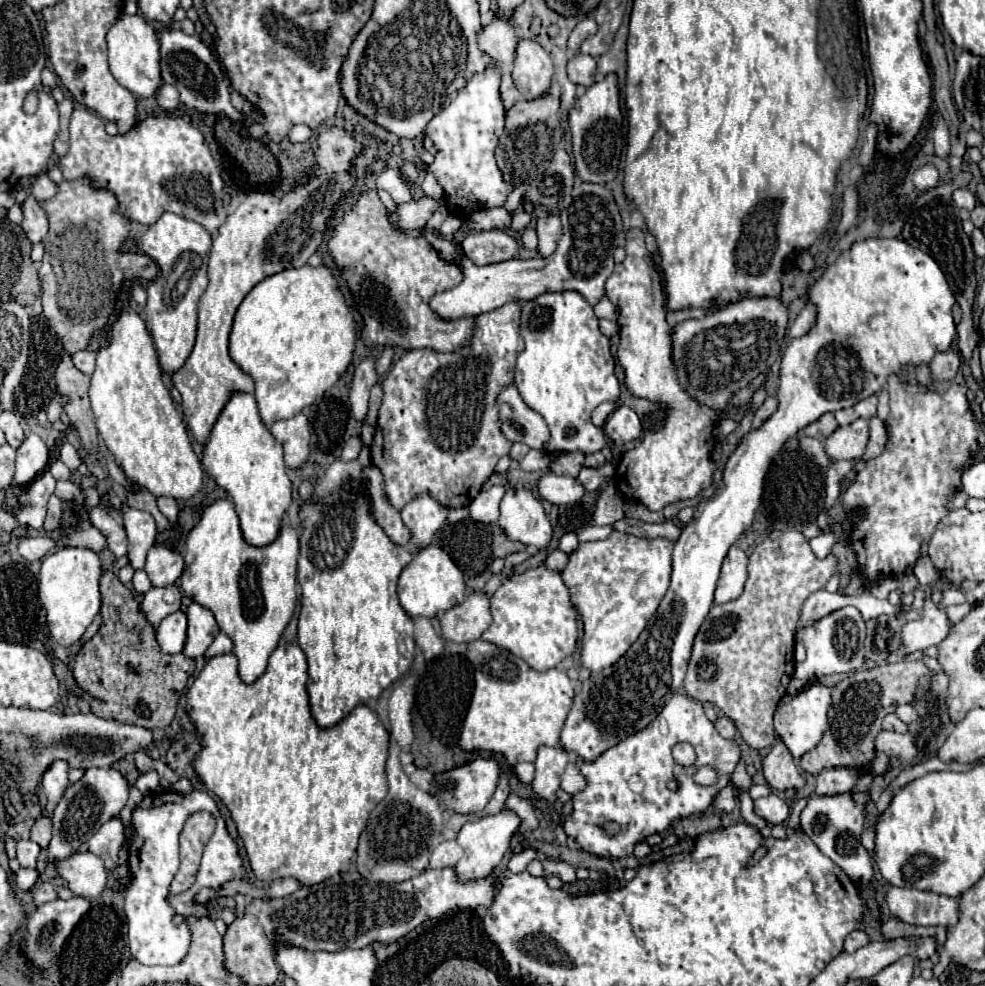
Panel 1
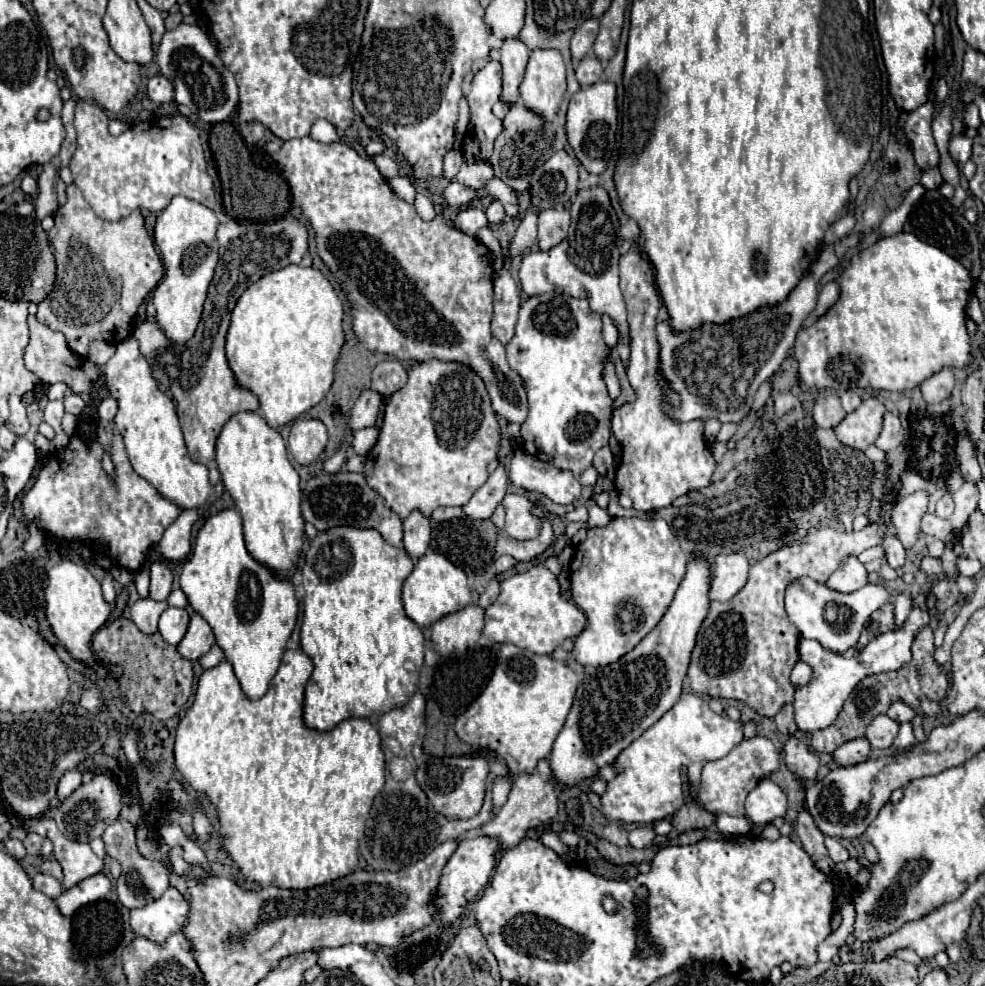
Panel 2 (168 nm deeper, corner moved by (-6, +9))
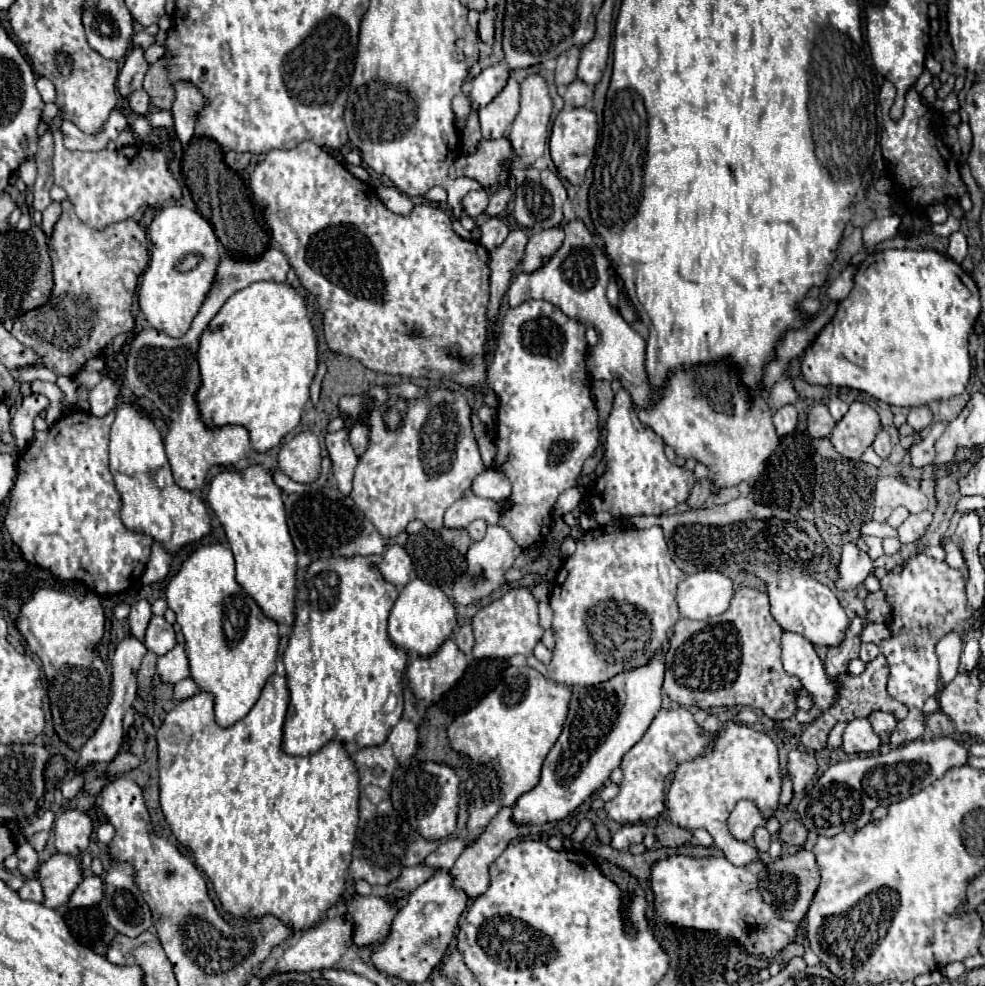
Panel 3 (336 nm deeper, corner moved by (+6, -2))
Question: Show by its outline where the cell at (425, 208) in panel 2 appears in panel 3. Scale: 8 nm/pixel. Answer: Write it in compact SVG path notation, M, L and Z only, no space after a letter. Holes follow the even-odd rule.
M382 185L382 187L378 187L376 189L376 193L378 193L378 197L380 197L380 201L392 211L392 213L396 213L396 215L408 215L410 211L412 211L412 201L404 195L404 193L400 193L396 187L386 187L386 185Z

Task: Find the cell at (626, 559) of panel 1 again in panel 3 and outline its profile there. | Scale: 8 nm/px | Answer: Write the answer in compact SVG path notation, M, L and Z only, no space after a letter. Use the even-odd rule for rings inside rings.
M606 525L596 531L586 531L576 541L574 555L568 557L560 569L550 595L550 607L554 611L552 629L556 637L552 661L548 663L550 679L570 687L590 687L604 683L618 673L646 665L660 651L662 643L668 639L668 631L680 619L674 597L678 583L684 579L686 573L682 573L668 555L664 531L658 525L648 529Z

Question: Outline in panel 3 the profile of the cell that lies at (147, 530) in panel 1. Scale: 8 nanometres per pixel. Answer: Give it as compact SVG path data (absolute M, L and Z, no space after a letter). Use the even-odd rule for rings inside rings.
M108 373L92 391L90 391L90 413L94 413L96 417L104 417L108 415L118 399L118 383L116 383L116 375Z

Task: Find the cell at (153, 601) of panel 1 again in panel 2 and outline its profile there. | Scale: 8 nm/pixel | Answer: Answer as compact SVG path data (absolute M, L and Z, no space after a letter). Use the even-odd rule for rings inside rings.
M150 596L148 598L142 598L142 602L136 602L132 604L130 612L132 612L132 620L134 624L144 632L144 634L152 634L158 630L158 618L160 614L168 608L168 602L162 600L152 600Z

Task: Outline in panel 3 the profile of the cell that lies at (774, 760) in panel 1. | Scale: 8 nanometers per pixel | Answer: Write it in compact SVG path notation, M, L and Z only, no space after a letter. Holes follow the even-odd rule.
M790 751L788 755L788 773L792 777L794 783L794 793L802 793L808 786L808 781L814 777L814 773L818 771L818 763L814 753L806 753L806 751Z

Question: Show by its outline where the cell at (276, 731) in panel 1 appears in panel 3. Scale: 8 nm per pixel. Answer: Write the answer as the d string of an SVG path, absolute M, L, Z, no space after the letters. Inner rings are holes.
M272 675L256 705L250 709L250 713L240 719L236 725L222 729L214 721L214 711L212 711L212 695L210 693L196 693L194 697L180 701L162 721L162 727L158 729L158 771L160 771L160 807L164 811L164 817L176 835L178 843L188 847L192 851L196 867L200 867L210 881L214 883L214 891L222 903L222 909L228 911L234 917L244 917L244 919L254 919L258 921L264 915L274 915L278 917L284 925L288 925L292 931L306 931L314 927L318 921L322 921L332 909L346 885L346 869L352 861L352 847L354 847L354 837L356 837L356 827L358 827L358 779L356 779L356 767L352 767L352 759L348 759L348 753L340 741L332 741L324 745L318 751L318 757L294 757L282 751L282 725L288 709L288 685L286 677Z

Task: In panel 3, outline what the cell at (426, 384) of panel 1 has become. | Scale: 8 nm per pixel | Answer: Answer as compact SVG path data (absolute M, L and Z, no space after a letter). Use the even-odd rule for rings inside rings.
M428 389L426 399L408 401L408 409L398 431L390 431L384 425L382 413L370 413L370 447L360 457L350 497L384 539L402 533L414 519L420 519L428 529L442 529L444 511L454 501L458 501L466 489L470 489L472 479L480 471L484 471L484 463L476 445L476 437L472 433L470 407L464 395L448 389Z

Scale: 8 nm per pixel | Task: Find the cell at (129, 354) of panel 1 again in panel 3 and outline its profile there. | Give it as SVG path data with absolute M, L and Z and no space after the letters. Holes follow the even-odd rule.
M118 401L116 421L112 423L112 429L110 429L110 473L114 477L116 491L122 497L120 517L128 531L152 537L170 555L178 553L186 545L198 543L202 537L210 533L210 517L208 517L206 505L194 493L184 491L174 483L170 473L170 463L164 453L164 443L154 421L150 417L142 417L142 413L128 401Z

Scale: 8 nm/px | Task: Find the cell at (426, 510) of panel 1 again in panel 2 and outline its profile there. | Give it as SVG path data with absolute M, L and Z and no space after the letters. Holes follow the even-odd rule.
M414 510L404 520L404 550L416 560L420 558L430 544L430 518L424 516L420 510Z

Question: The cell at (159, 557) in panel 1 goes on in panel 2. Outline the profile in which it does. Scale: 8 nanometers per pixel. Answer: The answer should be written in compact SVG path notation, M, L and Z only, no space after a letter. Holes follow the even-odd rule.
M166 560L150 564L152 576L150 576L150 598L154 600L166 600L168 594L172 592L172 564Z

